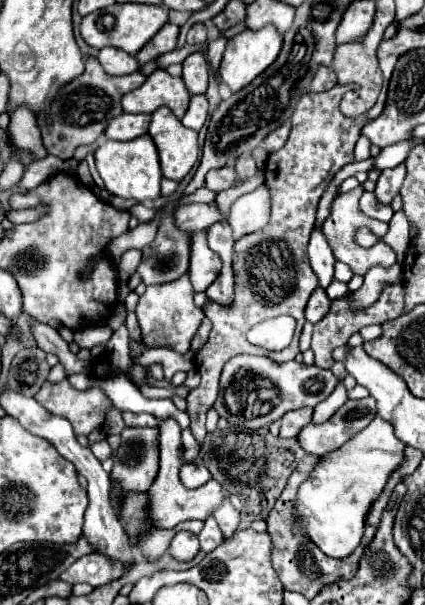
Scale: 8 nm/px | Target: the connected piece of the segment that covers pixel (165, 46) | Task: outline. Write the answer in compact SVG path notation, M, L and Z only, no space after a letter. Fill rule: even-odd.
M167 22L167 26L163 26L163 30L159 30L159 34L155 34L155 38L151 38L151 42L147 42L147 46L143 46L143 50L139 50L135 54L137 62L147 64L147 62L155 60L157 56L175 50L177 34L179 34L179 26Z

